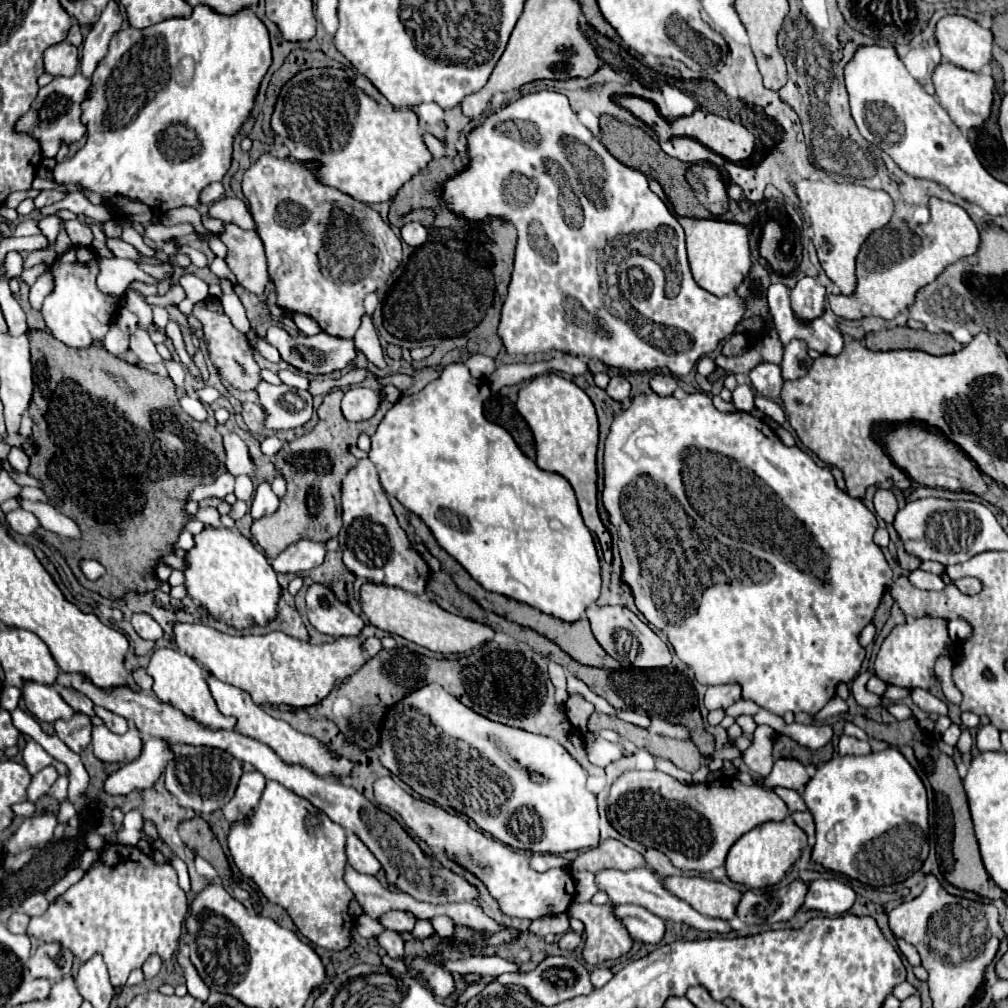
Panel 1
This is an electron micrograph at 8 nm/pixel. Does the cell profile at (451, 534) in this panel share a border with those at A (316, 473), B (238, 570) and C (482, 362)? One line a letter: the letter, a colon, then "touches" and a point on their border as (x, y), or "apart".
A: touches (381, 420)
B: apart
C: touches (471, 373)

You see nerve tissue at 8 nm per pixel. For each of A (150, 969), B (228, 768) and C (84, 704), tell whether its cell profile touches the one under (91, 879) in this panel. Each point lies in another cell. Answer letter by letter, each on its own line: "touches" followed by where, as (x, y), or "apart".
A: touches (150, 957)
B: apart
C: apart

